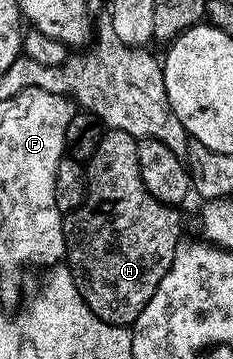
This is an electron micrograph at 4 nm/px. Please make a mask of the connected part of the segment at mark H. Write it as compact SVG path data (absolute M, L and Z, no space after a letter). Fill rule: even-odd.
M107 129L106 132L104 132L101 143L97 147L97 151L85 165L85 172L87 174L87 194L83 200L83 206L73 213L66 214L63 219L63 237L67 241L65 264L67 268L70 269L73 279L77 283L80 295L85 299L85 303L88 307L90 307L102 321L108 321L111 325L122 325L124 327L134 326L137 315L141 315L145 303L149 303L149 299L153 299L153 295L157 291L161 279L165 279L165 275L173 263L175 252L179 250L181 244L181 238L179 238L179 236L183 233L183 221L179 218L180 210L166 205L165 203L161 203L157 199L153 199L153 195L149 195L145 183L141 183L141 167L137 163L138 146L139 141L133 135L129 135L120 129Z

